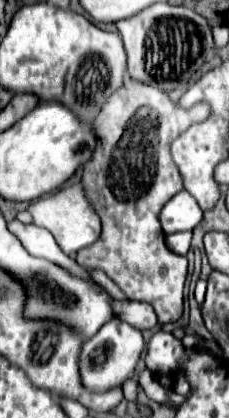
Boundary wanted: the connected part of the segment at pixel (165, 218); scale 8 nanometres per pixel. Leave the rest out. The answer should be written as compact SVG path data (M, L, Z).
M182 190L174 198L170 198L170 202L166 202L166 206L162 208L162 214L160 214L160 222L162 222L162 228L166 234L194 230L202 222L202 218L204 218L204 214L198 208L198 202L186 190Z

